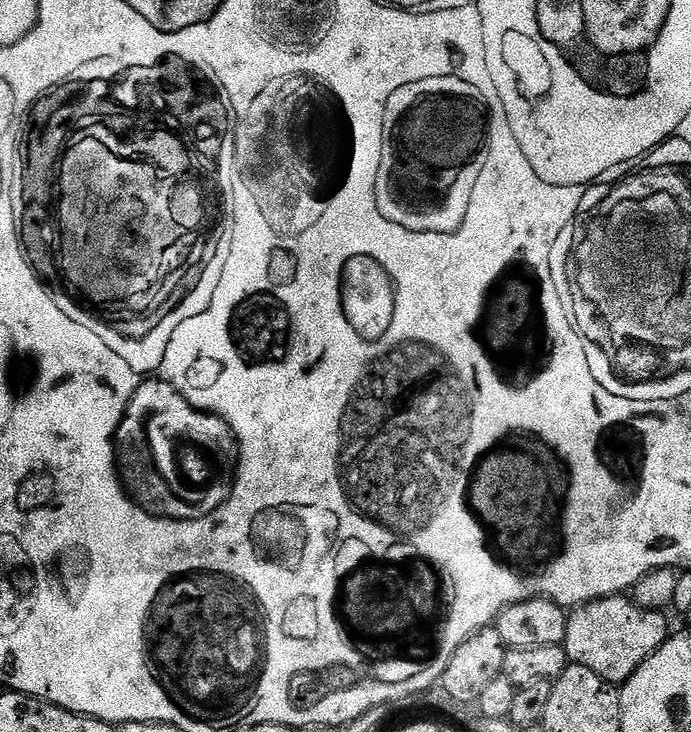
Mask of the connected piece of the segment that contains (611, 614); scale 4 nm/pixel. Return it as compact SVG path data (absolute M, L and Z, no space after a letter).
M624 594L591 600L571 609L564 649L571 663L586 666L608 684L620 686L668 640L670 627L664 616L663 611L651 612Z

